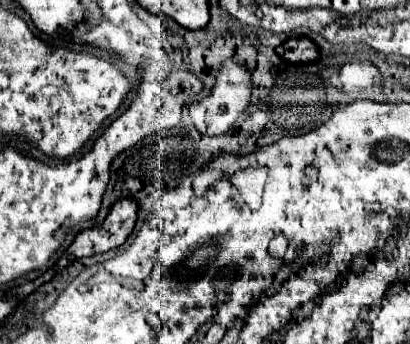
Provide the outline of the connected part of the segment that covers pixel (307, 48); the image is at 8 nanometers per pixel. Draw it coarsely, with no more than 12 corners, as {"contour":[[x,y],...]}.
{"contour":[[307,37],[289,39],[277,47],[289,63],[313,63],[321,57]]}

